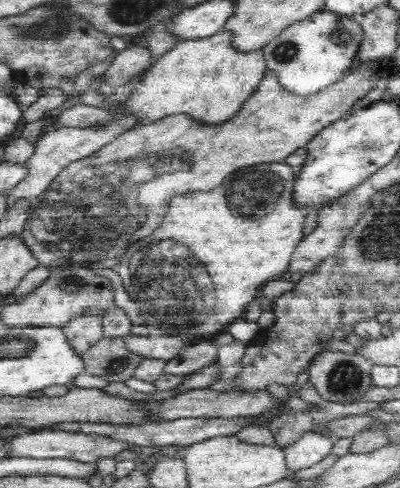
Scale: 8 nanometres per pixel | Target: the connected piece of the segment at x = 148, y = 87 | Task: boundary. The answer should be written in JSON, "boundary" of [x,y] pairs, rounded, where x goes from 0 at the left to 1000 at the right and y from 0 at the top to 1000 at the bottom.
{"boundary":[[[555,59],[530,74],[498,80],[455,80],[445,90],[385,127],[348,164],[320,207],[270,227],[215,213],[190,213],[155,225],[150,238],[128,242],[140,258],[248,264],[310,240],[343,242],[343,256],[408,248],[430,234],[460,234],[515,258],[550,258],[570,250],[600,217],[643,182],[668,135],[655,100],[630,109],[593,107],[580,94],[580,74]]]}

